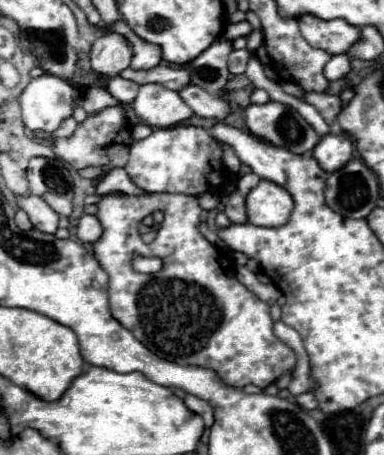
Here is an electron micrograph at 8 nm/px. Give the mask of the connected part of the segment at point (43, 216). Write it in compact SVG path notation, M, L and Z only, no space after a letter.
M17 197L17 205L29 215L35 229L43 233L55 233L59 227L59 215L41 197Z

